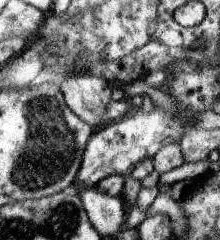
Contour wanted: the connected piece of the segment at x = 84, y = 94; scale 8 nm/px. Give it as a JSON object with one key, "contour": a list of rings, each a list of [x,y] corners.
{"contour":[[[85,73],[72,76],[59,87],[72,112],[91,127],[100,129],[109,123],[107,112],[113,90],[106,90],[108,84],[101,77]]]}

